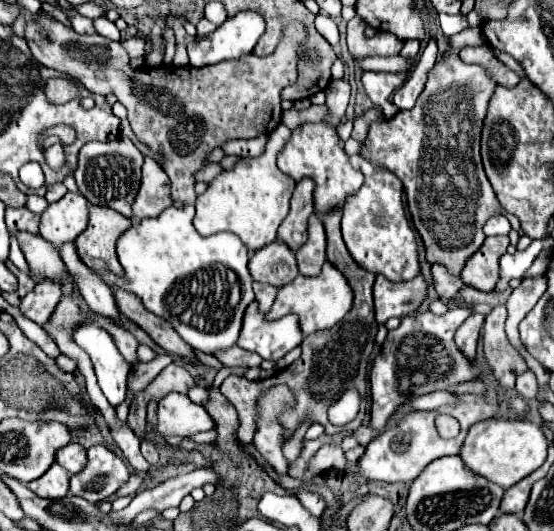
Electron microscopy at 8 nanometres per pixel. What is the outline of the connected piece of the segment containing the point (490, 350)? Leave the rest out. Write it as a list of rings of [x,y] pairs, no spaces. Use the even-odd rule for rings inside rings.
[[[499,303],[485,319],[483,349],[497,383],[505,389],[513,389],[515,377],[521,371],[525,371],[527,365],[525,359],[511,347],[511,343],[505,337],[505,329],[503,329],[505,319],[507,319],[507,307],[505,303]]]

